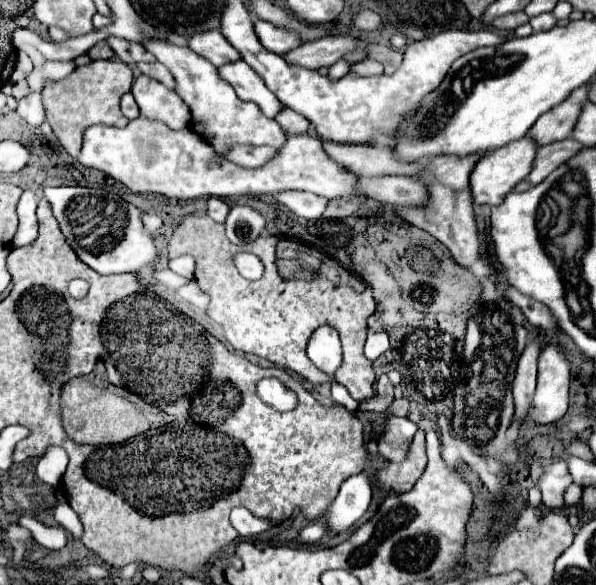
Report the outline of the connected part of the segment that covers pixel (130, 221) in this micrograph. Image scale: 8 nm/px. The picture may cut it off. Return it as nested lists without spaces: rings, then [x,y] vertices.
[[[61,186],[45,188],[45,198],[51,202],[53,214],[71,248],[87,266],[99,274],[137,272],[155,264],[157,248],[141,222],[143,212],[137,206],[125,202],[121,196],[99,188]]]

